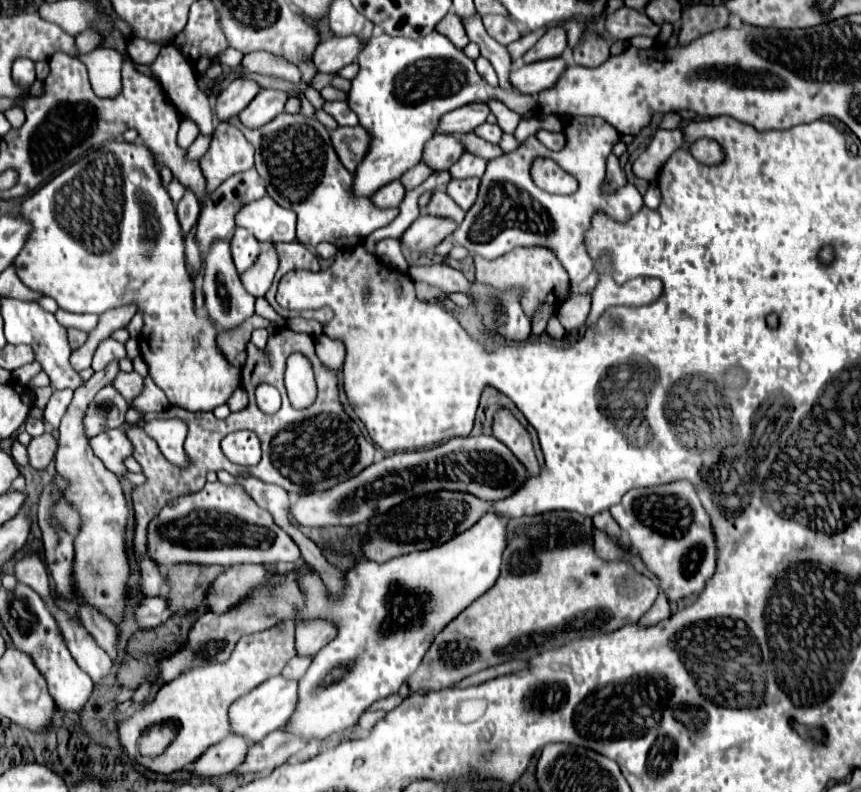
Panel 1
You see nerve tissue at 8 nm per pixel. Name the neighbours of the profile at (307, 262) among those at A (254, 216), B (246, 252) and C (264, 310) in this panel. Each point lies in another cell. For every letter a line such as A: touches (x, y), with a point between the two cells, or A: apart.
A: touches (284, 241)
B: apart
C: touches (268, 303)

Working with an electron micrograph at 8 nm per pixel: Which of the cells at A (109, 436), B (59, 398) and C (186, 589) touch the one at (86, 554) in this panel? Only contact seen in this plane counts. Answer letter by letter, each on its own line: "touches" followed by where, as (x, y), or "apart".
A: touches (101, 461)
B: touches (66, 410)
C: apart

